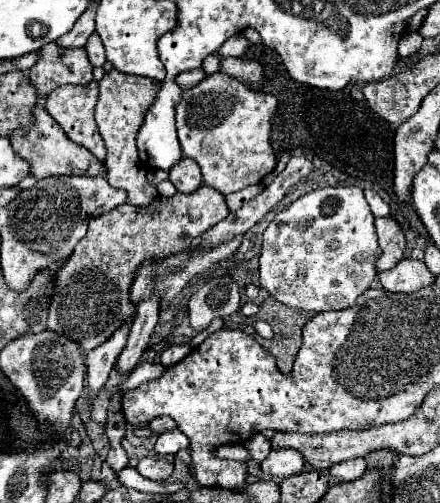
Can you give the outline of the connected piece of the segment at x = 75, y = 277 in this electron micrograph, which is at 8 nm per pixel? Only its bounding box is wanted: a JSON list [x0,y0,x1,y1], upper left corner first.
[47,186,229,350]

